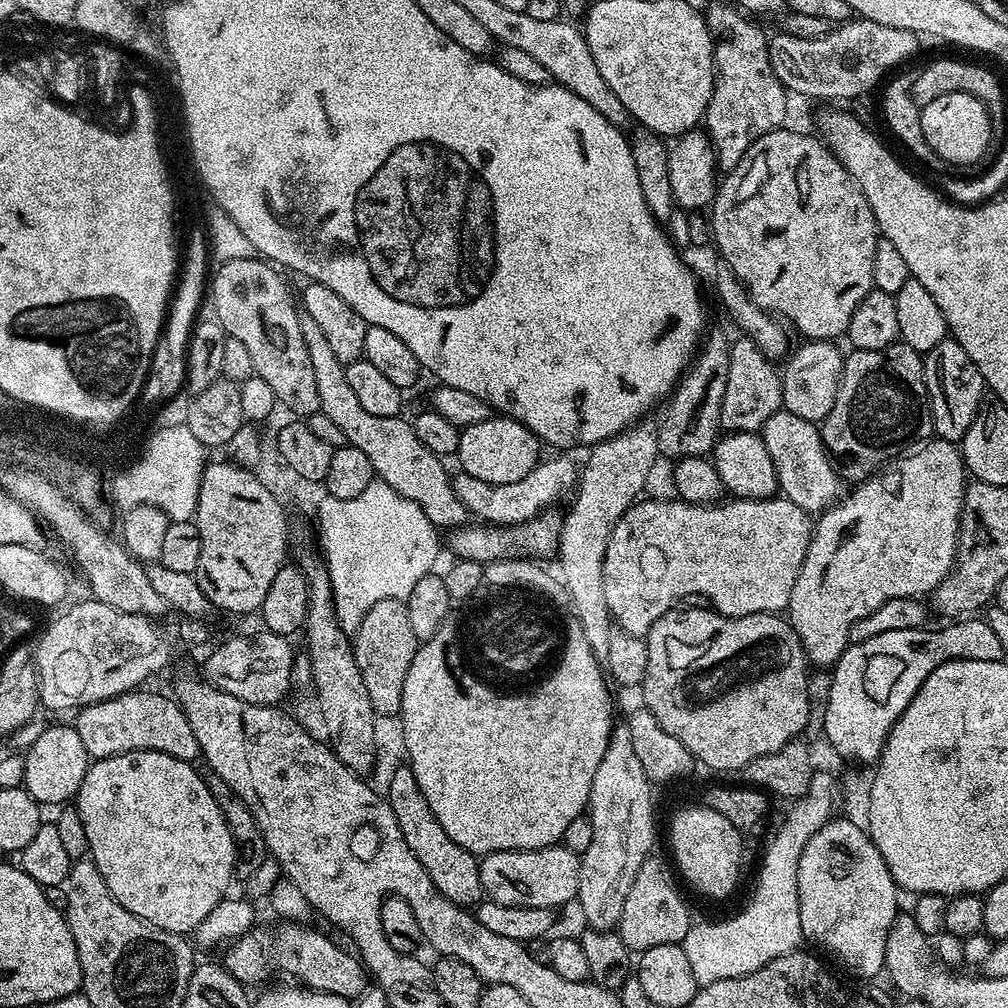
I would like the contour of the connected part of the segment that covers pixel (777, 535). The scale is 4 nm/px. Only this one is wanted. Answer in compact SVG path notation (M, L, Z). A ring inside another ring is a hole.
M777 494L768 500L741 500L739 498L728 498L723 502L711 502L703 504L688 503L679 498L672 500L644 500L632 505L622 514L620 521L612 528L612 533L608 539L604 561L602 562L602 578L604 579L604 590L606 592L606 606L608 613L612 616L615 627L622 632L629 632L641 638L647 637L652 624L662 614L671 612L673 608L681 603L683 596L705 596L707 603L715 611L721 612L723 616L749 616L759 612L770 612L780 614L785 611L790 590L794 590L794 582L802 570L802 562L806 558L808 544L812 540L812 530L814 520L803 508L796 506L794 502L785 499Z

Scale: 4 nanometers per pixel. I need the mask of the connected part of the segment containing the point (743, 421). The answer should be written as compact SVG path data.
M741 335L739 339L733 339L728 350L730 371L726 373L726 394L722 394L720 426L725 433L759 433L766 420L784 403L782 372L766 354L762 354L762 350L758 350L758 346L754 346L750 337Z

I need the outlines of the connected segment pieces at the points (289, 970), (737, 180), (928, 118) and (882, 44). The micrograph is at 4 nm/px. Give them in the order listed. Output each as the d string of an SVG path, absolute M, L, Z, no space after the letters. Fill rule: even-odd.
M280 922L277 925L277 928L253 927L251 932L227 945L225 952L228 953L222 957L222 963L239 984L267 985L272 982L267 980L272 980L275 976L289 976L292 979L289 981L316 992L349 998L358 998L369 987L370 976L359 955L351 951L348 953L346 949L332 944L330 937L307 928L307 923Z
M781 126L762 134L762 138L755 140L750 146L750 150L746 150L744 157L738 162L738 166L730 169L725 175L728 177L724 181L721 179L715 189L715 196L710 205L710 211L712 211L710 236L714 244L716 240L715 251L723 256L725 262L733 268L734 274L748 292L752 303L777 318L783 318L794 330L796 328L804 334L805 339L834 340L837 339L836 336L841 337L847 331L850 318L854 314L858 302L862 302L862 298L866 298L866 294L873 291L871 275L874 271L878 229L874 214L870 210L862 190L852 180L852 175L840 165L840 159L829 150L827 144L821 142L815 135L813 136L807 136L804 132L791 132L788 126Z
M955 92L942 94L942 98L934 98L934 102L923 105L920 109L922 118L922 134L926 134L926 142L944 159L945 165L972 164L984 156L988 143L994 140L992 123L978 98L970 94Z
M849 18L837 23L818 38L798 38L783 30L777 32L777 36L769 35L768 54L778 82L782 82L789 93L832 100L828 102L852 100L870 91L876 83L879 85L883 72L898 67L915 54L918 41L917 33L910 30L882 26L863 18Z

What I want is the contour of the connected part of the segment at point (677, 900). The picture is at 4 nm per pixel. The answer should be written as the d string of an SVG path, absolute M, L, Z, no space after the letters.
M655 858L644 860L634 877L634 886L630 886L630 894L626 894L626 906L622 906L618 931L622 942L633 954L645 952L654 946L683 945L686 934L694 923L693 917L688 917L688 908L680 897L677 877L673 869L669 868Z

